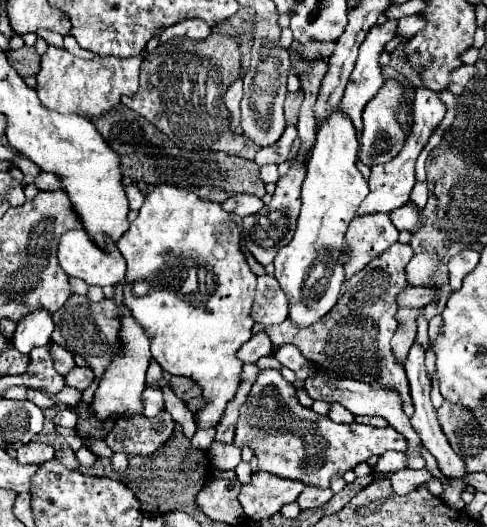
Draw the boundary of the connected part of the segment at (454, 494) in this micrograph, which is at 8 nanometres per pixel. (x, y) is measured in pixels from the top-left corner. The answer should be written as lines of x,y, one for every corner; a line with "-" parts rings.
452,480
452,486
450,488
446,488
444,492
442,492
442,500
448,504
448,506
452,506
452,509
456,511
462,511
462,508
465,507
465,502
462,500
461,495
464,492
464,482
460,482
460,480

